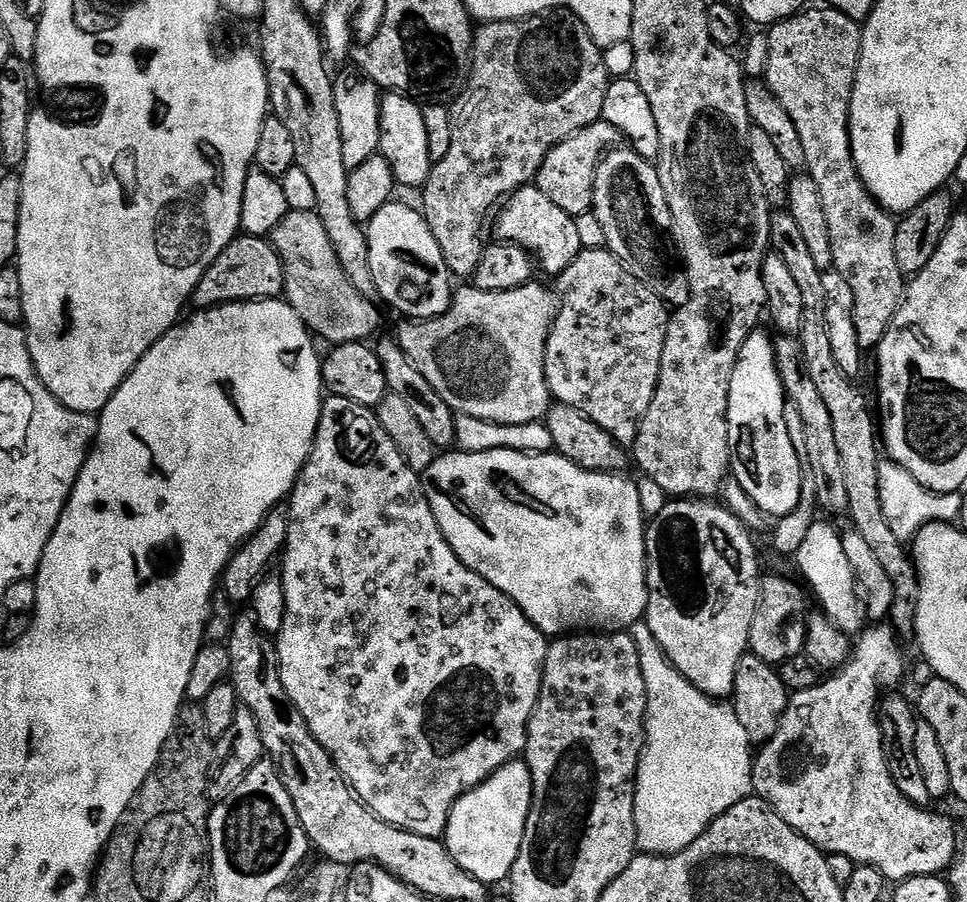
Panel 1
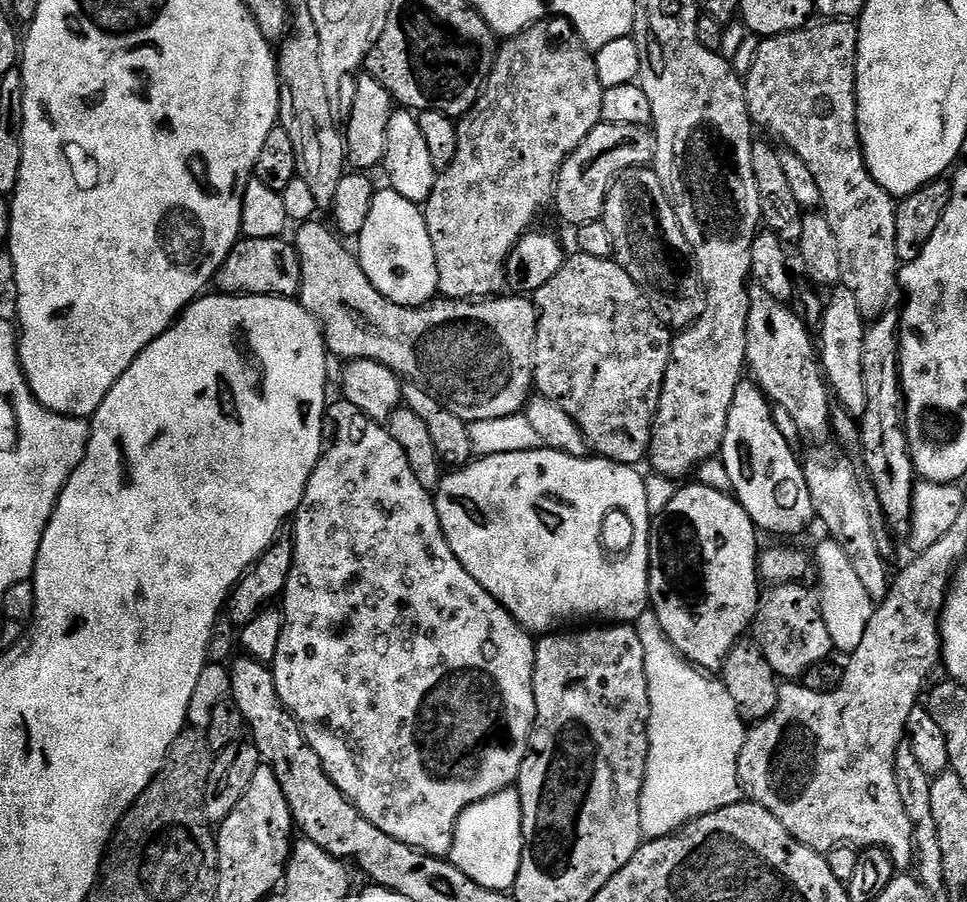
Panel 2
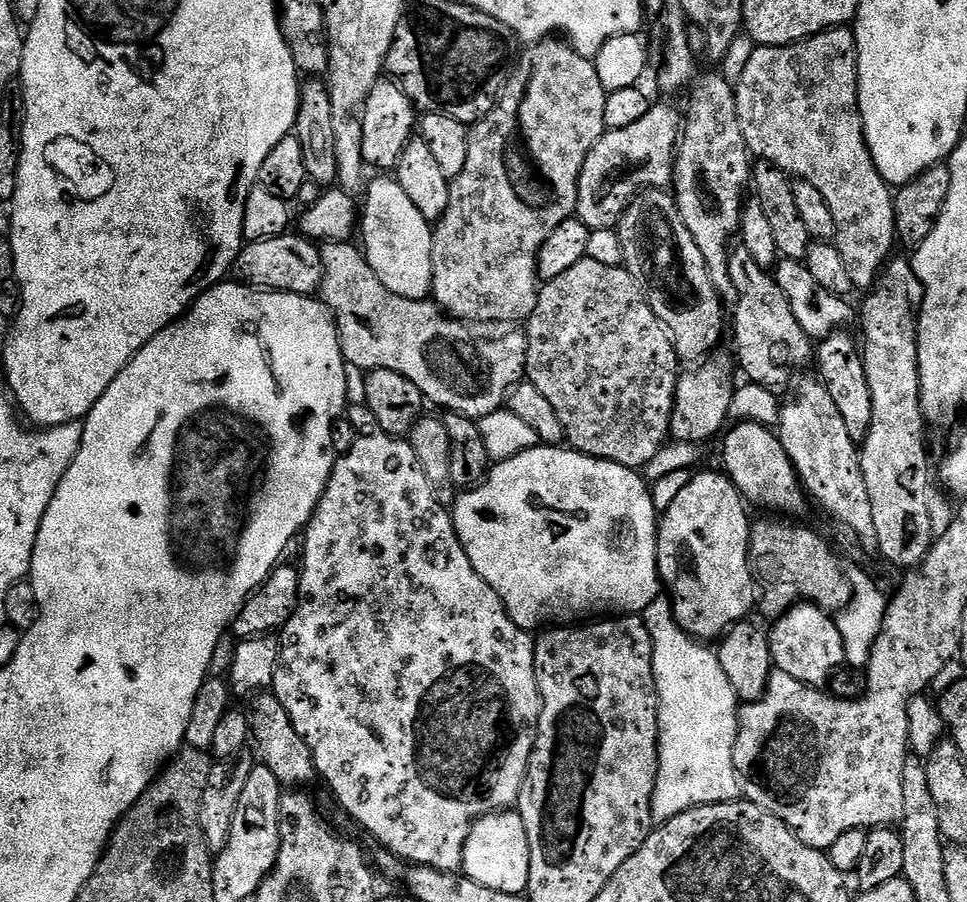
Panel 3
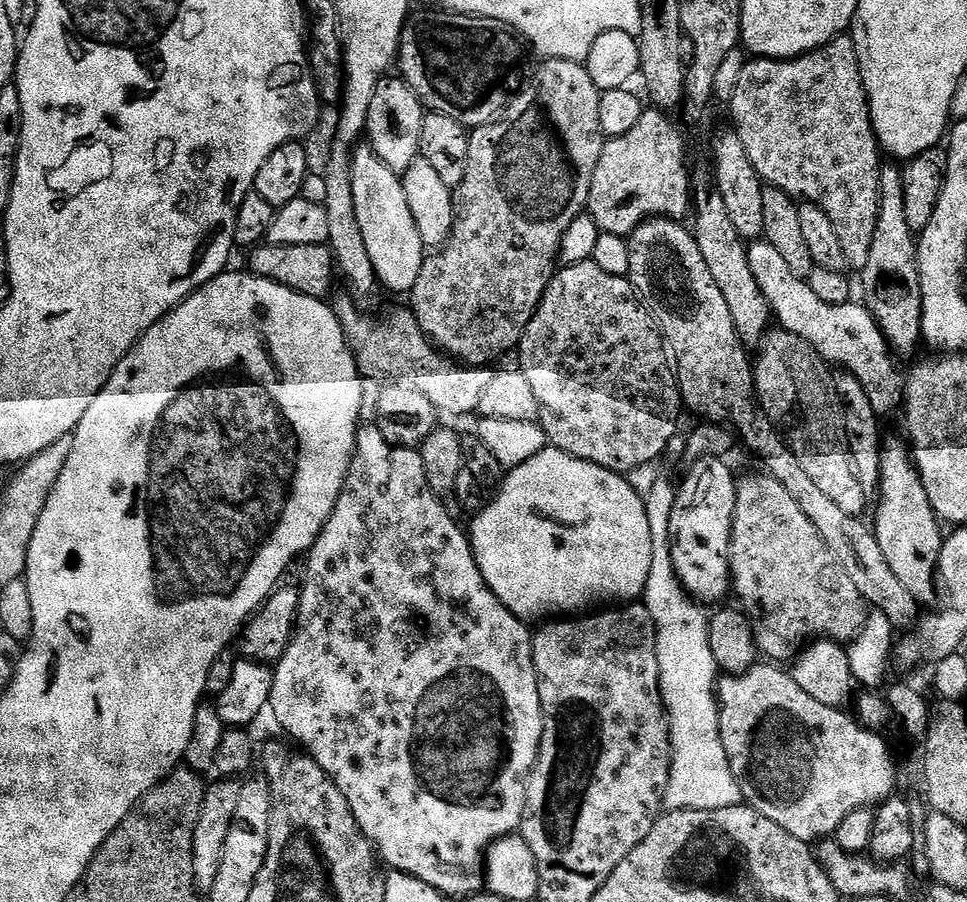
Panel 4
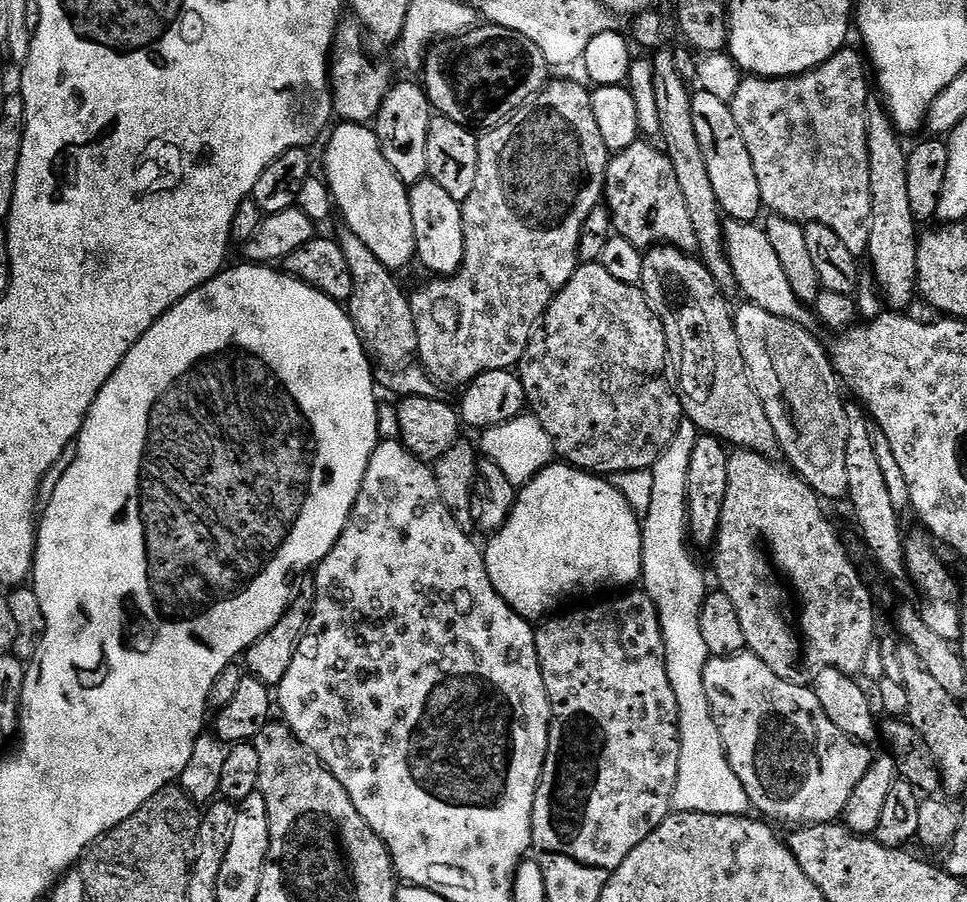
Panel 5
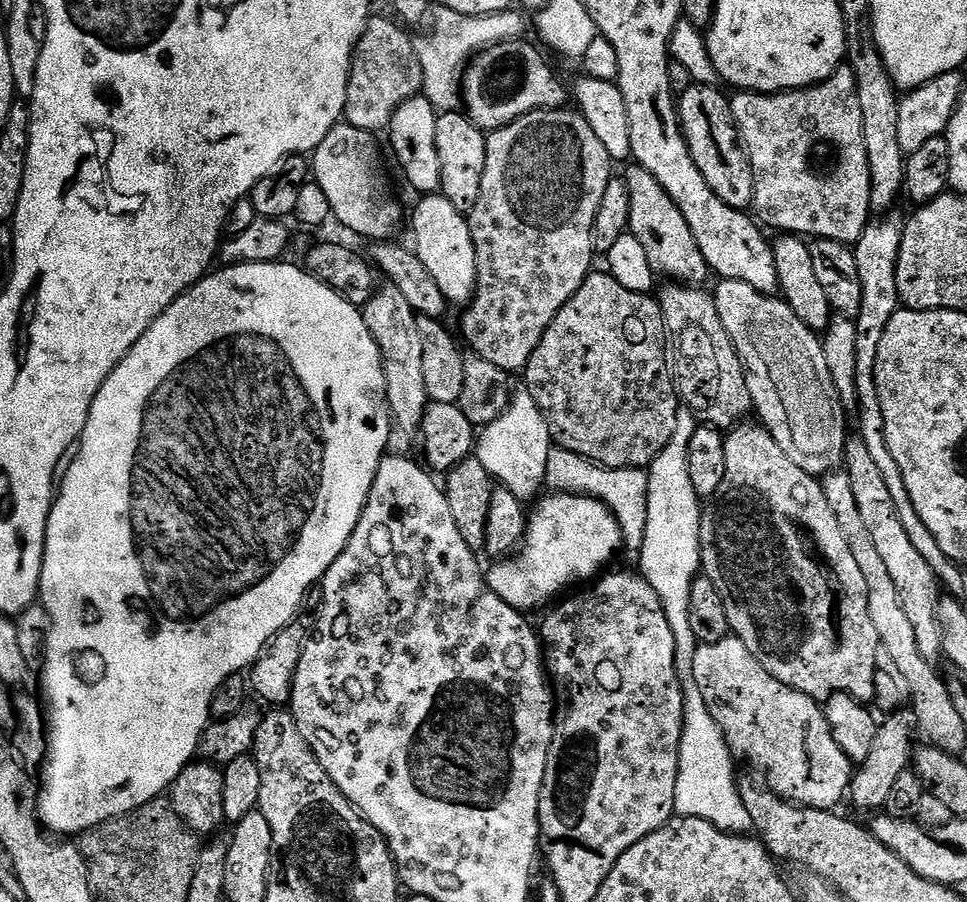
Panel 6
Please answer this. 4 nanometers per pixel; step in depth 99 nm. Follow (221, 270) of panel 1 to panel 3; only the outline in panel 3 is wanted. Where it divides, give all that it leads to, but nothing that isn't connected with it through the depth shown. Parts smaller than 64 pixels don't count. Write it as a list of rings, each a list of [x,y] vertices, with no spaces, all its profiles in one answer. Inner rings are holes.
[[[292,235],[245,243],[234,265],[235,279],[250,288],[259,288],[265,292],[289,292],[315,297],[324,281],[320,248],[303,235]]]

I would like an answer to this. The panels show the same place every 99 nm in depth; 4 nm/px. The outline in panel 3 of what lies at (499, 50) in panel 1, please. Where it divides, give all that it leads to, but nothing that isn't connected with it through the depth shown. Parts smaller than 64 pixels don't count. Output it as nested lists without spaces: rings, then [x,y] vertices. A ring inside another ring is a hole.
[[[549,38],[546,40],[539,40],[538,43],[525,47],[523,49],[524,57],[520,60],[520,65],[516,68],[516,73],[512,76],[512,89],[501,91],[494,110],[490,114],[486,114],[486,118],[482,118],[477,124],[471,125],[470,128],[470,151],[466,157],[466,167],[462,169],[462,174],[458,174],[458,178],[454,178],[448,185],[450,190],[450,202],[446,206],[446,210],[440,216],[439,220],[435,221],[434,231],[432,233],[432,290],[430,293],[431,299],[434,301],[437,308],[443,310],[447,315],[451,316],[453,320],[467,322],[472,324],[508,324],[504,326],[512,326],[515,320],[520,322],[527,322],[527,320],[534,314],[534,306],[538,302],[538,294],[542,287],[542,281],[538,271],[538,261],[540,258],[540,247],[546,242],[546,238],[550,238],[550,234],[554,234],[554,230],[558,230],[558,226],[562,226],[562,222],[573,219],[576,215],[576,203],[578,202],[578,182],[582,174],[582,166],[586,162],[586,158],[590,154],[590,150],[596,143],[601,140],[605,134],[604,119],[606,118],[606,98],[608,93],[604,91],[602,81],[598,78],[598,70],[595,63],[586,58],[582,58],[582,54],[578,54],[572,49],[571,43],[564,38]]]

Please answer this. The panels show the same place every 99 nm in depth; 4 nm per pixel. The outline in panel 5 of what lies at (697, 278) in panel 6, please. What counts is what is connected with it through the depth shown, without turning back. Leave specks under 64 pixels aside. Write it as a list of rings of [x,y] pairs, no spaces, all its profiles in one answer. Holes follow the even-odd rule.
[[[641,138],[634,146],[626,146],[626,150],[615,153],[608,161],[602,200],[612,215],[615,235],[634,242],[641,250],[671,246],[695,253],[698,238],[690,214],[686,214],[686,198],[682,198],[682,186],[678,186],[672,159],[663,147],[655,148],[646,140]]]

